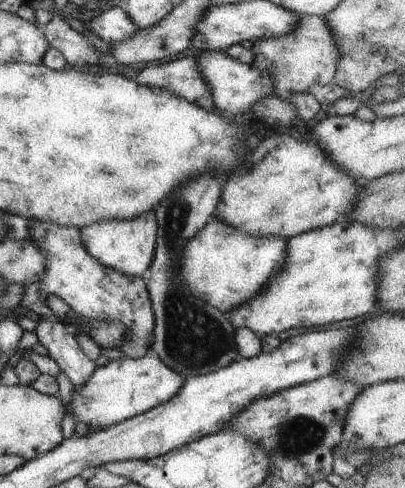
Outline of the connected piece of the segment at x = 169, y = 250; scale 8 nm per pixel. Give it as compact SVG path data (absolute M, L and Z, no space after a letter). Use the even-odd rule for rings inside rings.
M203 176L199 180L179 186L175 192L171 192L167 198L163 198L163 202L159 202L159 208L154 208L158 222L158 233L154 259L145 278L155 317L149 353L159 357L170 369L182 376L183 382L186 377L215 372L229 366L233 360L239 358L234 339L236 330L229 317L191 293L180 277L182 250L187 241L191 240L191 237L195 236L215 216L221 193L221 176Z

